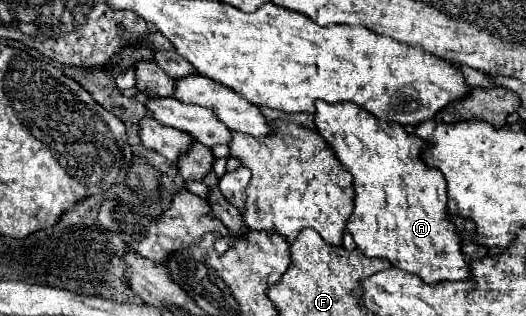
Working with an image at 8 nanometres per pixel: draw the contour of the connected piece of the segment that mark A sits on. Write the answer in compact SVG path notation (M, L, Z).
M319 100L315 126L317 126L317 132L325 138L325 142L333 148L339 162L353 176L355 208L353 208L351 218L347 220L347 230L353 236L357 248L363 252L363 256L385 258L395 268L417 274L423 282L469 280L471 270L461 254L457 228L449 220L445 178L441 176L441 172L437 172L435 168L429 168L419 158L421 140L417 140L417 136L413 134L407 134L403 125L397 122L381 121L353 102L341 102L333 106Z

